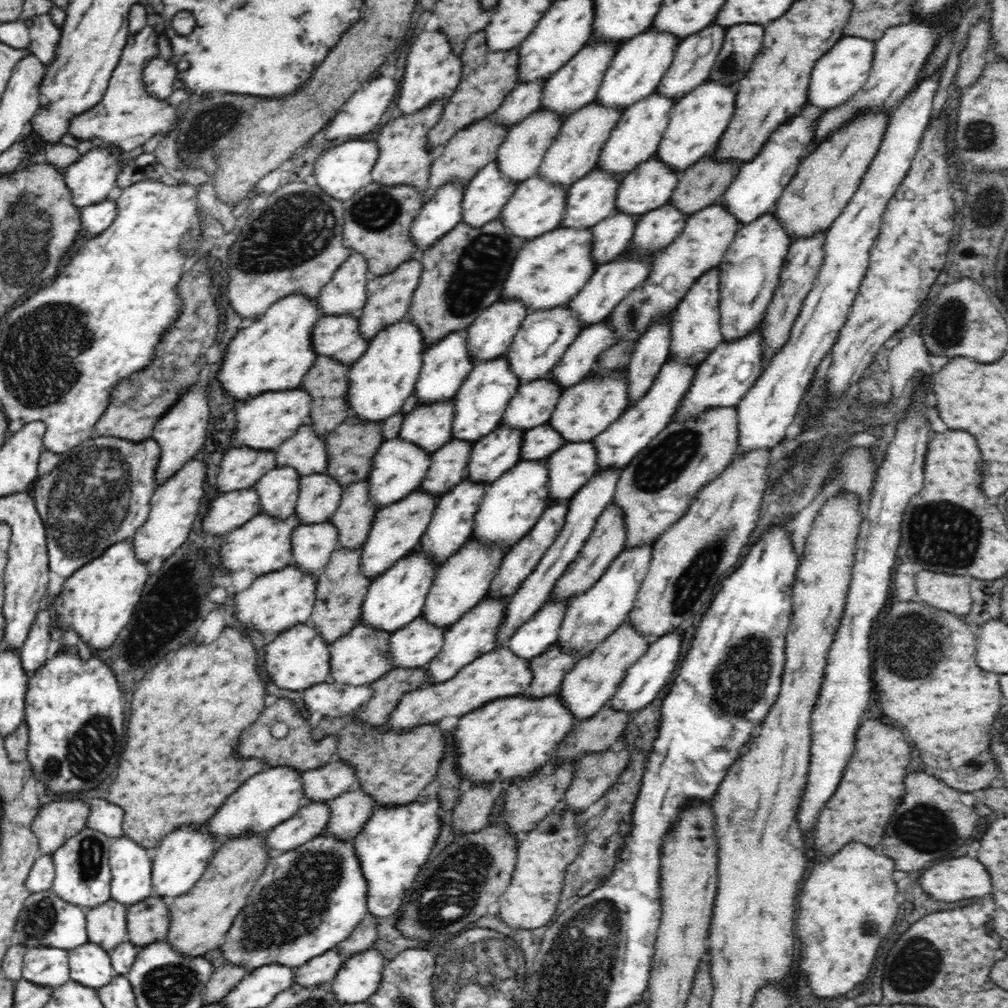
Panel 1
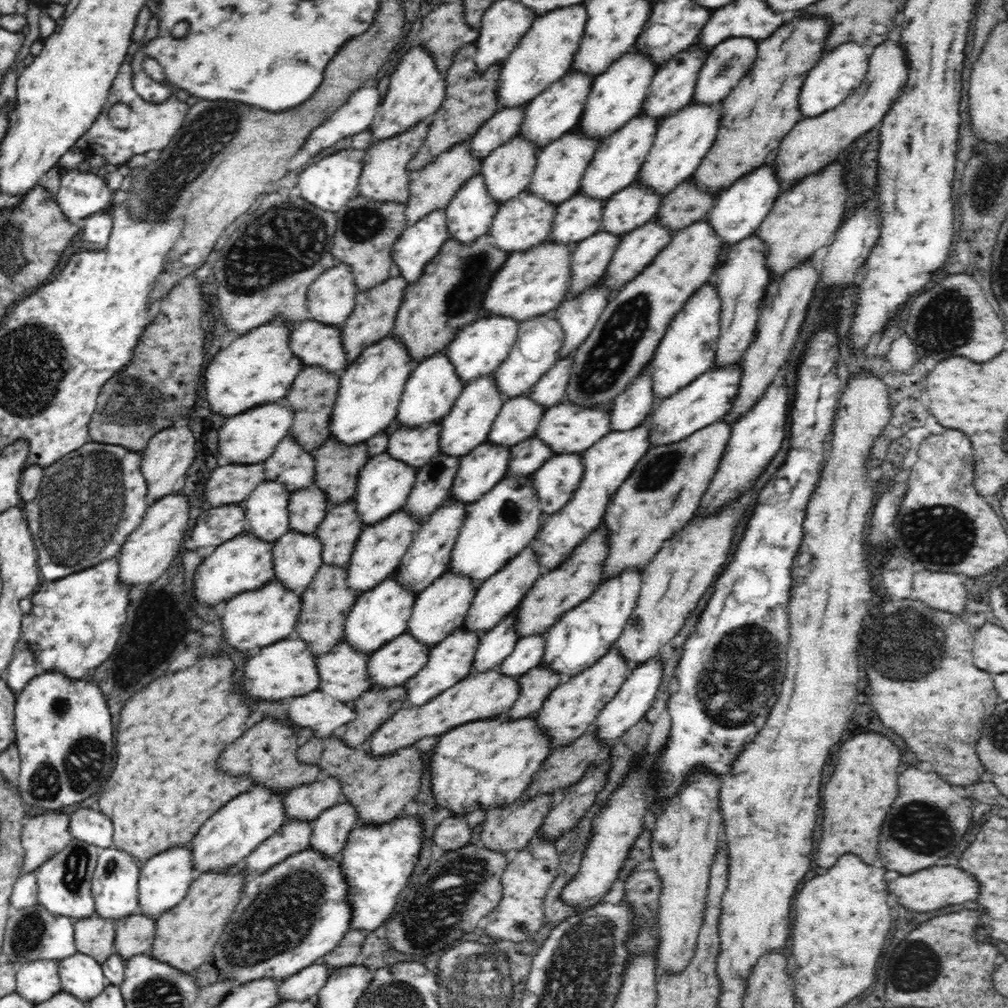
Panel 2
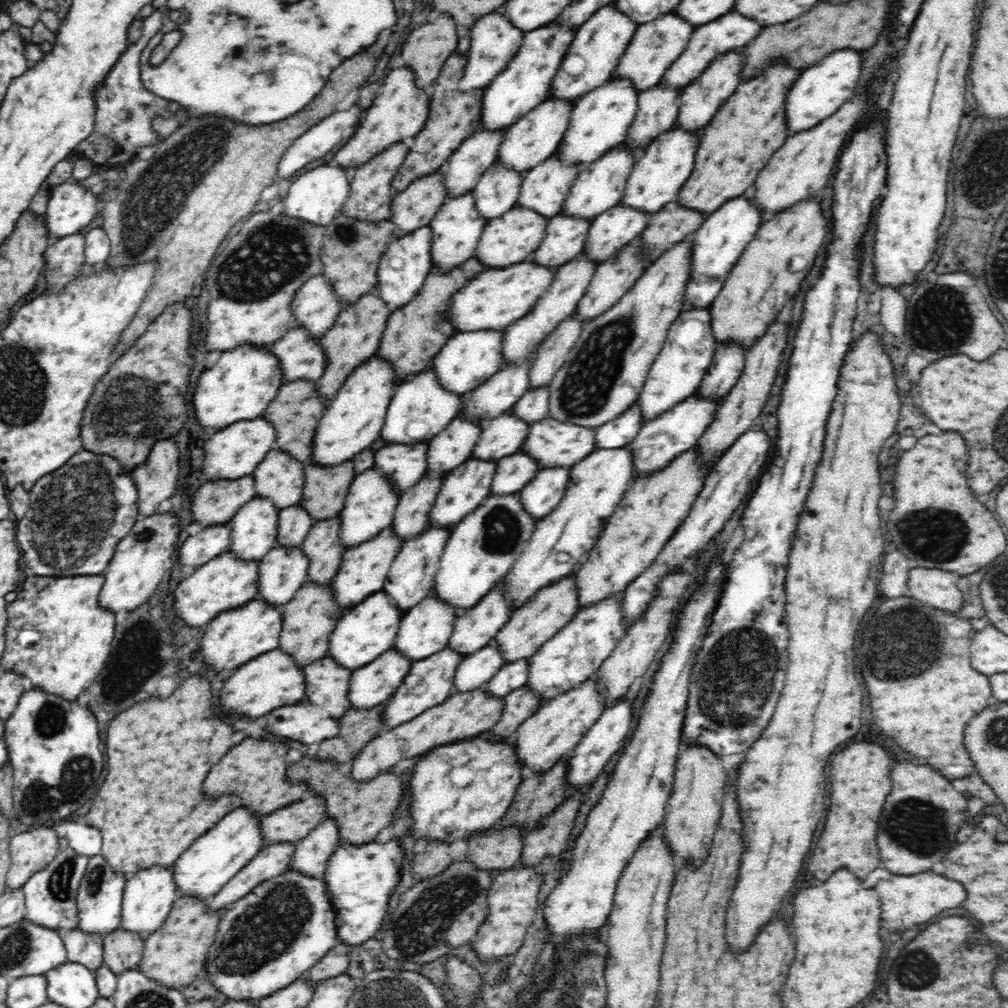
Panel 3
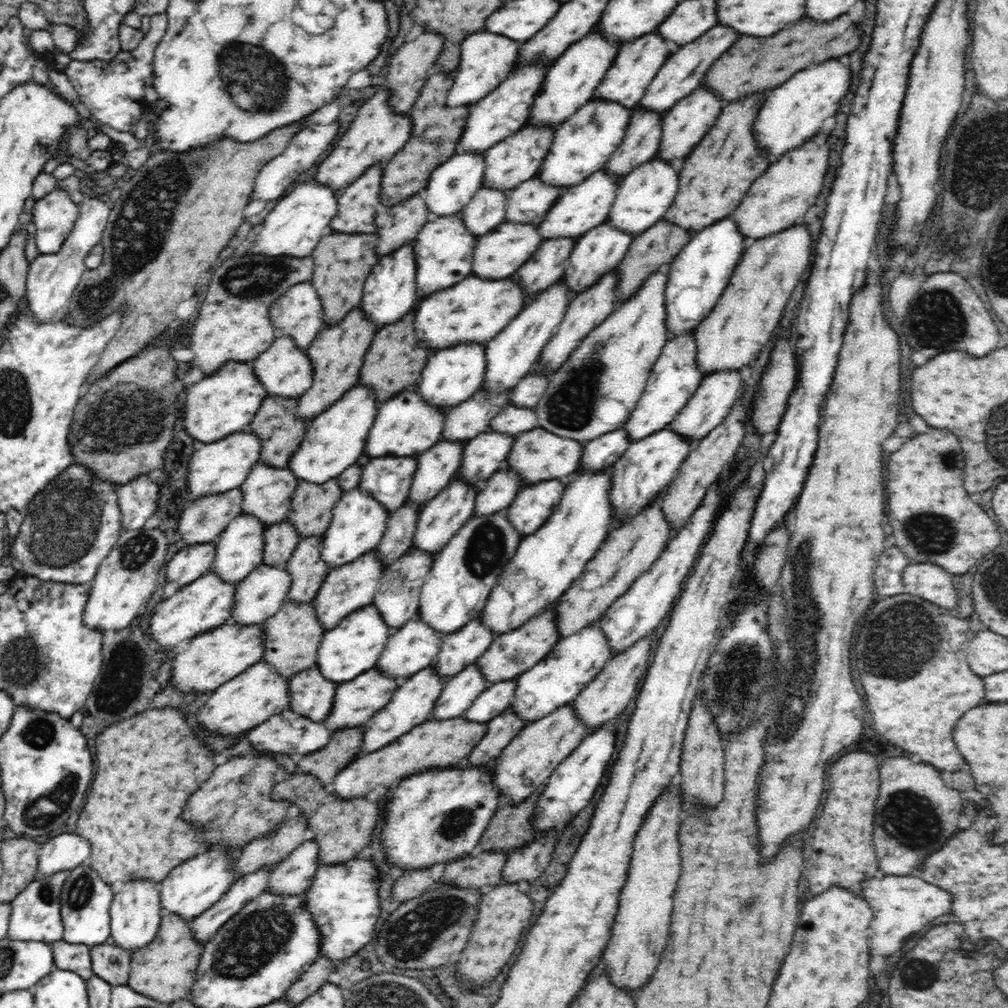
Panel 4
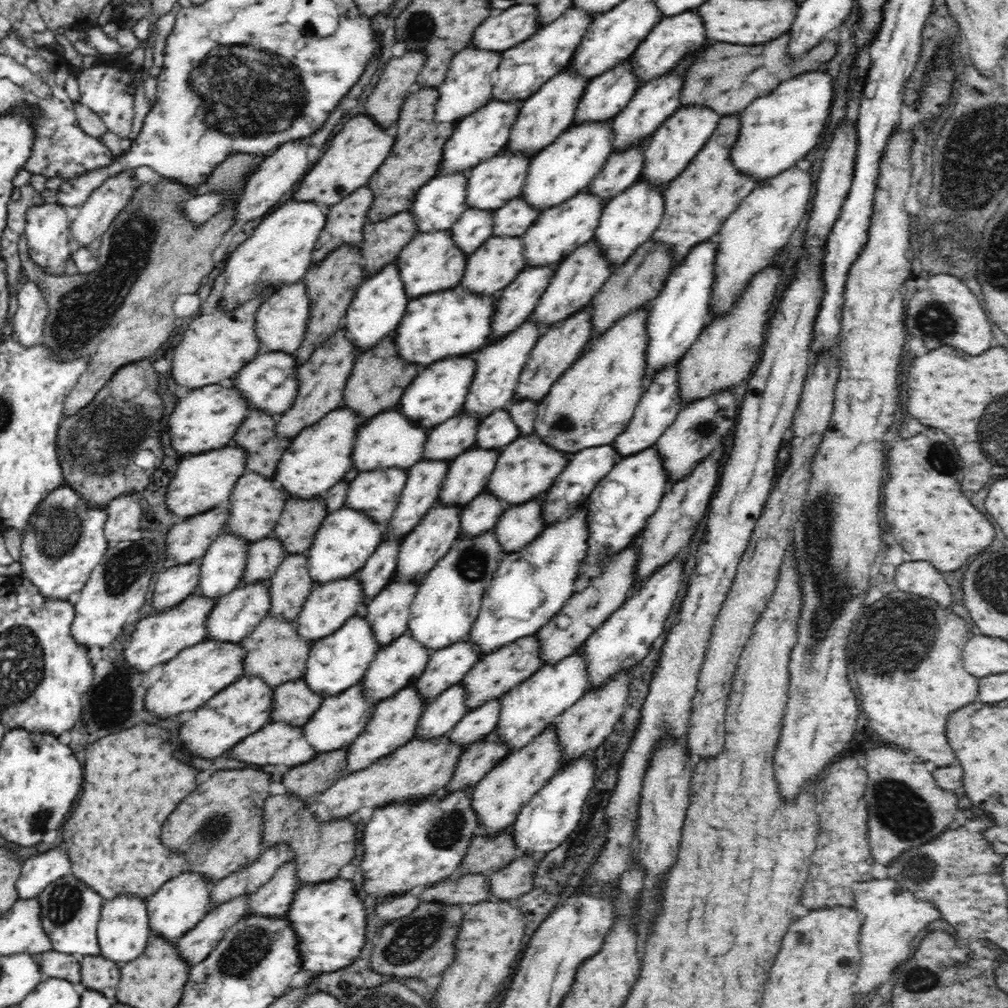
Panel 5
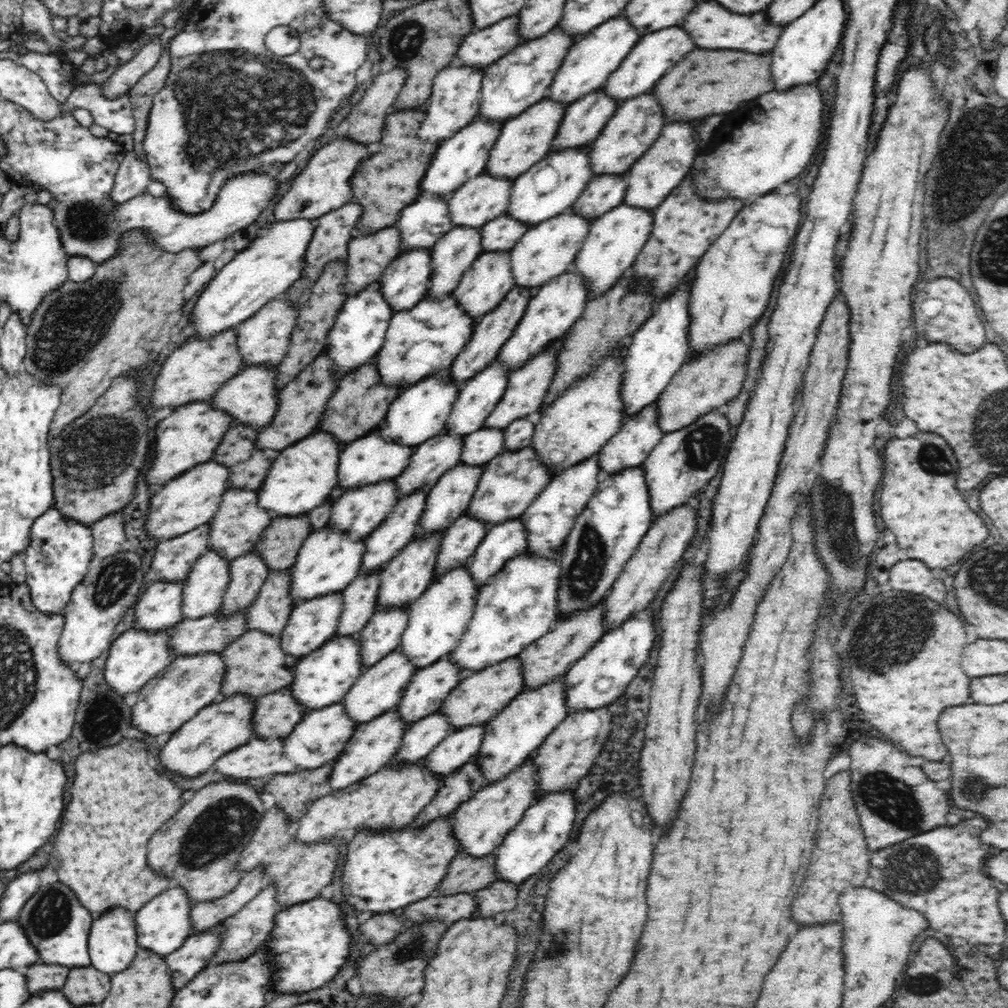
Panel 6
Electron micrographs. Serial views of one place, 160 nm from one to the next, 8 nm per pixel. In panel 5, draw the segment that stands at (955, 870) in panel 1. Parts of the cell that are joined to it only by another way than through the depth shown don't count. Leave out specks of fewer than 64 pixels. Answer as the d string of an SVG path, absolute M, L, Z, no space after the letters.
M892 878L870 879L856 882L853 886L854 904L859 919L863 921L860 929L862 944L862 964L858 970L858 982L854 994L868 996L886 980L890 974L912 954L914 938L932 922L940 918L940 912L930 904L916 900L908 890L898 886Z

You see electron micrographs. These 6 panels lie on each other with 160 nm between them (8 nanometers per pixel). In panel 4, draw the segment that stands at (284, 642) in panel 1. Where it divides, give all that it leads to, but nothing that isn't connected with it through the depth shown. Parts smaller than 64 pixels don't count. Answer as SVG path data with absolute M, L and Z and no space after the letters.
M260 660L214 690L204 708L198 710L196 720L204 730L220 736L240 734L282 713L290 706L290 695L288 677L278 674L268 662Z

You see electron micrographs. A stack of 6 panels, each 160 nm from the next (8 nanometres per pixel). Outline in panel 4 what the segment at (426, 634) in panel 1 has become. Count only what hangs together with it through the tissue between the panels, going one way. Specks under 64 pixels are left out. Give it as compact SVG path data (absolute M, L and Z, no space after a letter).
M375 666L375 668L359 674L354 680L338 685L334 695L334 706L328 714L328 718L324 720L327 728L334 732L342 730L342 728L363 726L368 719L378 713L378 710L386 707L394 691L404 682L404 678L393 678L393 676L390 678Z

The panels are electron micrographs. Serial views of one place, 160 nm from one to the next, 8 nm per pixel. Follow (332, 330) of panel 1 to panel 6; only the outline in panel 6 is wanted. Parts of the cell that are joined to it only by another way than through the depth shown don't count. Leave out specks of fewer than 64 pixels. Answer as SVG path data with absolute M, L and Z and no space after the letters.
M258 365L244 367L238 375L227 380L210 398L210 404L216 406L218 410L227 412L233 418L234 424L245 423L255 428L264 428L272 422L276 414L277 396L280 392L280 389L275 386L278 365Z

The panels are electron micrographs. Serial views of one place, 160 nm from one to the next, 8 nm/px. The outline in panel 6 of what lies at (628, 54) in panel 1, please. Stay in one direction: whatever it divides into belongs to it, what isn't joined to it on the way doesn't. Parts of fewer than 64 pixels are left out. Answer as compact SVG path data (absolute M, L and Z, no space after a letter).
M587 145L560 150L558 153L552 151L525 174L518 176L511 188L507 214L530 228L567 211L594 176L590 165L590 149L590 145Z

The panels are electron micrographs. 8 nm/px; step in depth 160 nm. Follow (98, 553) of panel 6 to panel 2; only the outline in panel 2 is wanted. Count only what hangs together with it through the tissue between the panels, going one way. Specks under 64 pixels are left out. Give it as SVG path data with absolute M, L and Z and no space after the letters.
M172 426L165 428L162 432L157 432L148 441L142 455L144 460L141 462L141 471L145 475L147 487L149 491L149 504L151 505L156 499L162 498L163 495L168 495L174 492L177 483L181 477L186 475L186 472L196 456L196 450L192 450L196 444L194 436L190 434L188 426Z

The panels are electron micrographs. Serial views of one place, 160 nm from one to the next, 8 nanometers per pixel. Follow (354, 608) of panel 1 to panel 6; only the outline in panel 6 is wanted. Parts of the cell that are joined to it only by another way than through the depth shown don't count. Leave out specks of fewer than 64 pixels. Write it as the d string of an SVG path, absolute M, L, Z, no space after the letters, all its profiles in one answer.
M250 630L220 652L225 661L226 674L222 681L220 697L232 694L249 694L258 698L288 687L294 678L294 669L300 658L290 656L282 650L281 636L268 635L262 630Z

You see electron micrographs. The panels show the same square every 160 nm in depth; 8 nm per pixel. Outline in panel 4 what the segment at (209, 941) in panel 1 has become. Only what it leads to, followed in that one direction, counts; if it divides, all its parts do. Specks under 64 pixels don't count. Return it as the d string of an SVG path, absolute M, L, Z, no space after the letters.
M163 913L156 938L132 954L127 985L162 1004L189 998L202 951L203 943L191 934L188 920L177 914Z

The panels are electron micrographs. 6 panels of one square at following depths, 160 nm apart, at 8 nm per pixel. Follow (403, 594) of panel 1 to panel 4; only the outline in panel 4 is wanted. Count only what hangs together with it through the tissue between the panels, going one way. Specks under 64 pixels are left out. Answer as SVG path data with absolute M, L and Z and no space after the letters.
M374 604L356 610L343 618L336 628L326 631L319 645L316 660L318 670L321 670L321 675L326 680L338 685L354 680L359 674L375 668L378 657L386 649L391 634L392 630Z

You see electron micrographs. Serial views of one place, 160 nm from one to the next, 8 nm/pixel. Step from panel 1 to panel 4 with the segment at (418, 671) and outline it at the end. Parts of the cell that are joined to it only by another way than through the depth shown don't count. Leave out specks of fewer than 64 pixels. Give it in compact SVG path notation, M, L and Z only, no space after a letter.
M362 725L336 730L324 748L296 759L297 772L311 774L320 784L330 787L335 776L363 754L362 741Z

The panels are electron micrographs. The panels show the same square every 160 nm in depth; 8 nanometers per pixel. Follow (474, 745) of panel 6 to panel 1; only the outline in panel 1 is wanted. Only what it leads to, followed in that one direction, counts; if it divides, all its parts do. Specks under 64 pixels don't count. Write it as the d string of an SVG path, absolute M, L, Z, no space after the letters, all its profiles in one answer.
M569 601L546 602L515 636L508 640L507 648L518 658L532 660L557 643L561 620L566 616Z

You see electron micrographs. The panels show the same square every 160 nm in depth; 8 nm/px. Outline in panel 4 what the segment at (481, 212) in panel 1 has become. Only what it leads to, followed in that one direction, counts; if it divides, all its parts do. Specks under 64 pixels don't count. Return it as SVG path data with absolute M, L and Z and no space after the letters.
M461 213L452 216L433 216L428 220L413 243L417 262L416 284L421 296L450 288L472 274L473 250L476 243L476 235L466 230Z

